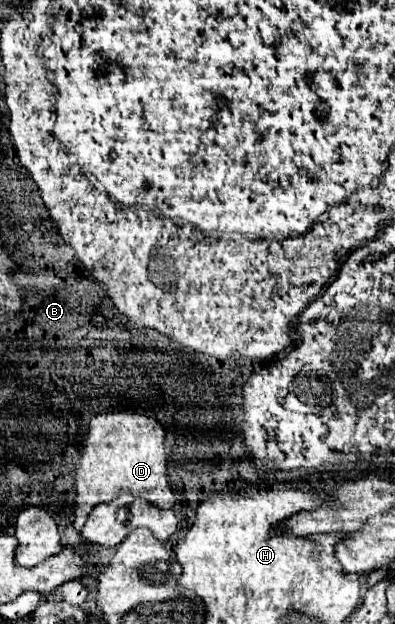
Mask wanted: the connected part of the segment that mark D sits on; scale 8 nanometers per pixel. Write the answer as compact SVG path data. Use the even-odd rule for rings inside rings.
M128 410L103 412L91 418L89 432L83 444L85 448L81 452L81 468L75 474L77 530L81 530L89 512L97 504L109 502L121 494L145 496L147 502L153 502L161 508L171 508L175 504L167 474L165 428L159 420Z

